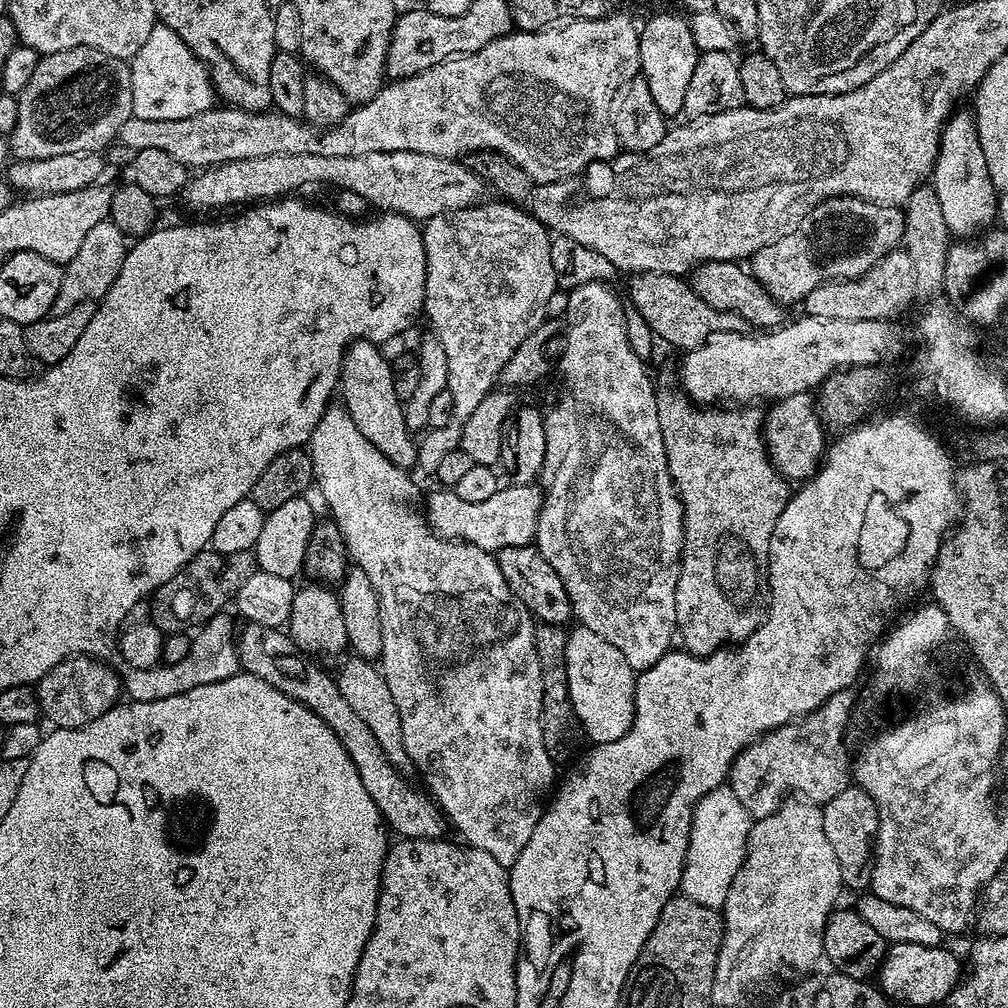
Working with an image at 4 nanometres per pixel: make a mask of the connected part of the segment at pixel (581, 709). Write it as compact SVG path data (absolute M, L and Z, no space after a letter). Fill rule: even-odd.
M576 626L568 632L566 642L566 678L574 714L584 727L585 737L592 742L617 740L632 729L636 717L636 678L622 650L594 634L594 630Z

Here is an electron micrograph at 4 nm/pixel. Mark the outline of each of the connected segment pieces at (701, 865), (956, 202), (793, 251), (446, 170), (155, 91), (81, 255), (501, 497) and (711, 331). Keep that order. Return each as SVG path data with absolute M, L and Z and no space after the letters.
M727 786L710 790L698 801L692 812L690 842L680 879L679 891L682 895L698 902L698 906L723 909L730 886L748 856L748 836L753 823L746 806L738 802L738 797Z
M953 111L944 125L930 183L938 194L942 218L946 218L949 233L956 238L972 238L983 233L996 220L998 191L988 173L988 163L976 133L976 118L971 111L960 111Z
M831 196L811 208L799 224L784 236L778 237L772 244L767 244L750 258L750 271L762 287L772 295L779 304L799 305L818 286L829 280L857 280L888 252L897 251L904 239L904 213L891 204L874 204L857 196Z
M394 150L393 152L375 152L374 154L358 154L357 156L347 156L346 158L326 158L322 154L266 154L266 158L242 158L234 162L226 162L225 164L215 164L212 168L205 168L197 171L195 175L189 179L188 185L184 187L182 199L192 208L228 208L231 204L240 204L236 206L252 206L257 202L271 202L277 198L288 198L299 188L304 188L307 184L333 184L333 189L344 189L360 194L366 200L368 205L373 209L379 210L381 213L397 212L400 216L406 217L408 220L417 222L427 222L430 218L434 218L443 212L453 212L454 210L462 210L470 208L473 204L479 204L485 199L484 191L486 185L483 180L478 178L478 174L474 174L459 159L451 160L450 158L438 158L434 154L418 154L410 150Z
M156 23L150 30L150 38L142 45L142 50L130 62L132 69L132 114L138 118L155 120L173 120L190 118L202 114L214 107L218 97L212 83L208 65L203 64L197 56L170 30L170 26Z
M111 218L98 222L87 231L78 254L63 265L62 286L60 296L54 298L51 315L66 314L66 310L78 306L78 302L98 302L110 290L114 278L118 278L118 270L122 270L122 262L126 258L130 244L122 230Z
M512 484L507 487L497 487L495 494L486 498L486 502L462 502L462 498L458 498L454 490L434 493L428 500L428 512L426 511L429 528L445 540L462 540L493 554L501 552L506 546L532 544L536 538L536 520L540 516L540 508L544 505L541 489L531 484Z
M638 272L631 277L628 284L628 296L631 307L646 318L653 337L665 340L676 348L691 350L709 343L710 338L721 334L740 334L745 331L744 320L738 314L730 314L722 310L714 310L698 298L687 279L670 276L668 274L654 274L653 272Z

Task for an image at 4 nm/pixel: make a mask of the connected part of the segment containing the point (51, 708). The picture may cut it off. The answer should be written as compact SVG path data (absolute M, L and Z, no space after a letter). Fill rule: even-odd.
M71 656L58 662L34 685L43 719L56 728L81 728L115 708L122 696L122 685L119 671L110 665L92 656Z

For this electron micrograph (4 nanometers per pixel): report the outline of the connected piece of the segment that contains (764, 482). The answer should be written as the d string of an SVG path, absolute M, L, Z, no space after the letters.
M675 371L664 372L658 376L656 384L656 405L658 406L658 426L662 426L662 438L666 446L666 460L670 466L672 481L676 483L676 493L680 495L680 503L684 505L684 553L680 559L680 577L678 578L678 590L674 594L674 610L676 611L676 626L678 629L678 640L685 649L694 656L709 656L720 648L735 646L741 640L750 638L754 630L760 624L765 615L766 608L760 605L760 588L762 592L762 565L768 558L768 547L770 538L774 534L774 526L778 522L778 514L788 504L790 499L790 484L772 466L768 459L768 448L764 444L764 419L765 413L759 412L759 407L744 406L739 410L729 410L724 406L694 406L689 400L688 393L678 383Z

